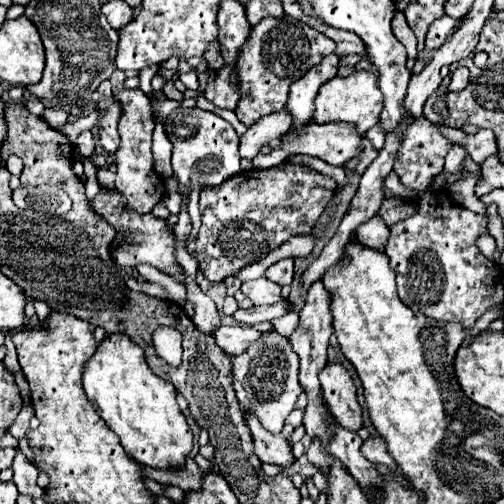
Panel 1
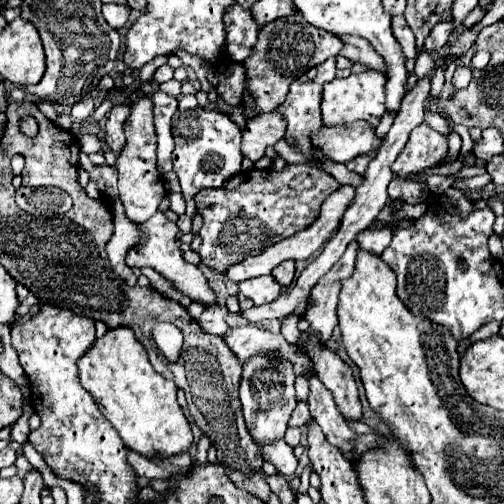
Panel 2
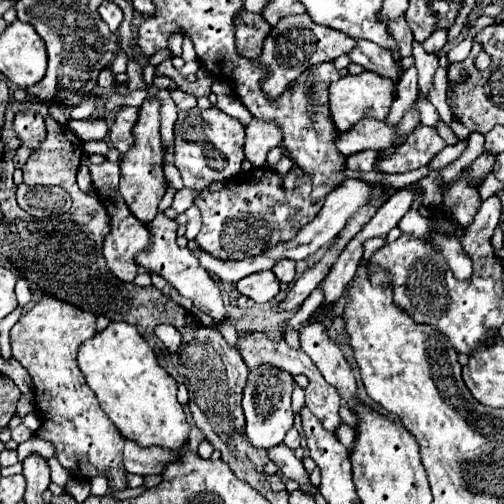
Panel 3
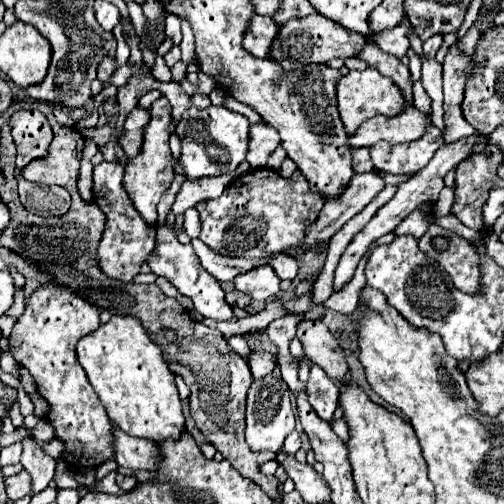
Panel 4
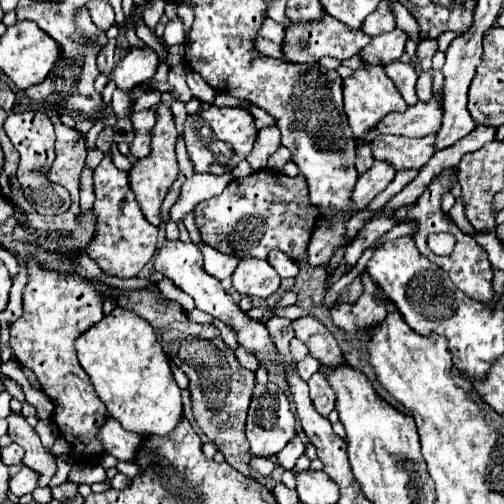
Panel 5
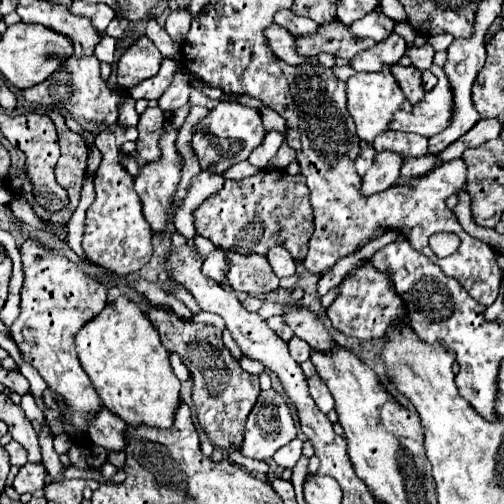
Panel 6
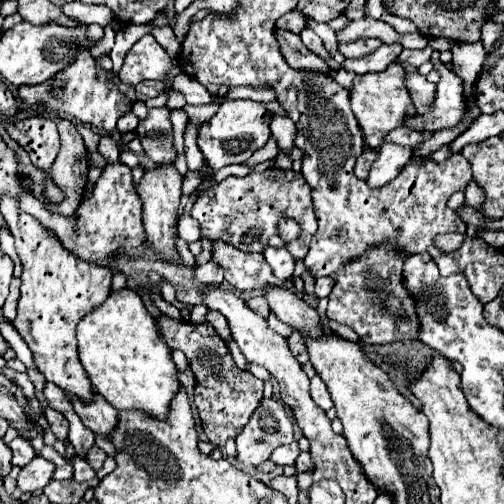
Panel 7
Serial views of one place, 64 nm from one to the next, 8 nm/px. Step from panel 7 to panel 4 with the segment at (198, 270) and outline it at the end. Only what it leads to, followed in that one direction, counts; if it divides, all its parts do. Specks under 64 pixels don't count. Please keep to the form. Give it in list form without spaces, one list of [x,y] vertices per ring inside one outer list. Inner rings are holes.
[[[194,238],[192,248],[196,250],[200,264],[204,266],[204,270],[208,270],[218,282],[228,282],[234,280],[238,274],[252,270],[254,266],[260,264],[268,264],[270,256],[264,256],[264,260],[244,260],[244,258],[228,258],[228,256],[220,256],[216,252],[212,252],[204,242],[200,242],[198,238]]]

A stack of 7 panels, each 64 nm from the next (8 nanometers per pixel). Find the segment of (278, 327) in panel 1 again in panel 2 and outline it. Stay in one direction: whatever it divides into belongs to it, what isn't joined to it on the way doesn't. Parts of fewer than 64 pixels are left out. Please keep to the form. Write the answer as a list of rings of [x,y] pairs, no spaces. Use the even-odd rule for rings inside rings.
[[[290,314],[290,316],[286,316],[284,320],[282,320],[282,328],[280,328],[280,334],[292,344],[292,342],[296,342],[298,340],[298,336],[300,336],[300,330],[298,330],[298,322],[300,322],[300,318],[296,316],[296,314]]]

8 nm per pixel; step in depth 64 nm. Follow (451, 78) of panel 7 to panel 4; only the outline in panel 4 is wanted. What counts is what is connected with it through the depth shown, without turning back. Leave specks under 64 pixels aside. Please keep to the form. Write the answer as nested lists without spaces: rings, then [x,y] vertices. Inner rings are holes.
[[[414,106],[404,110],[402,114],[394,118],[386,116],[374,116],[372,120],[366,120],[360,124],[360,128],[348,136],[348,148],[370,148],[378,140],[386,140],[388,144],[402,144],[402,142],[412,142],[418,140],[424,130],[430,126],[430,116],[422,114]]]

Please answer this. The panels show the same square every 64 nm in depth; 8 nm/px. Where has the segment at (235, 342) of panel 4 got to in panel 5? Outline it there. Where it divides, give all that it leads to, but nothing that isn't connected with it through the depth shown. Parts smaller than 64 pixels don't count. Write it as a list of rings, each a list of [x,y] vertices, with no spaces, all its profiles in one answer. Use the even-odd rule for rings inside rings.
[[[238,344],[238,348],[236,348],[236,358],[242,367],[255,372],[259,366],[259,361],[255,356],[256,354],[253,355],[250,350],[246,350],[246,348],[242,348],[242,346]]]

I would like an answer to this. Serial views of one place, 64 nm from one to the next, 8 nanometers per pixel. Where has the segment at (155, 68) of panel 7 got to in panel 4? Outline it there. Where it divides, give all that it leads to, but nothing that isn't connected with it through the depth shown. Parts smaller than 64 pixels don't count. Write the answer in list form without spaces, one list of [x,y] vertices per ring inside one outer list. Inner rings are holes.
[[[128,64],[122,66],[122,68],[118,68],[118,70],[114,72],[114,76],[110,78],[110,84],[114,84],[114,86],[124,86],[124,84],[130,80],[132,72],[134,72],[134,68],[130,68]]]

